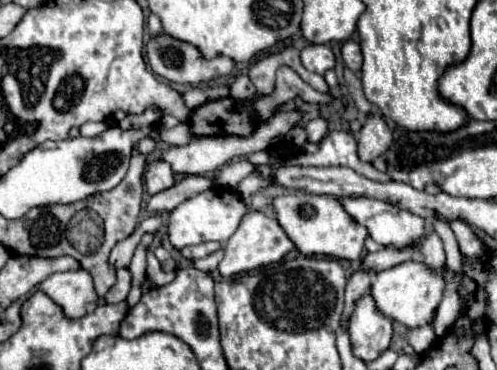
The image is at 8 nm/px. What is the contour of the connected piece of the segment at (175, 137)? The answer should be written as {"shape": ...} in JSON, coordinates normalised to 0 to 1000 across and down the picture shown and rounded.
{"shape":[[[362,332],[362,338],[346,343],[346,349],[322,349],[318,354],[318,376],[338,386],[338,392],[378,392],[386,376],[398,376],[398,370],[382,365],[378,338]]]}

